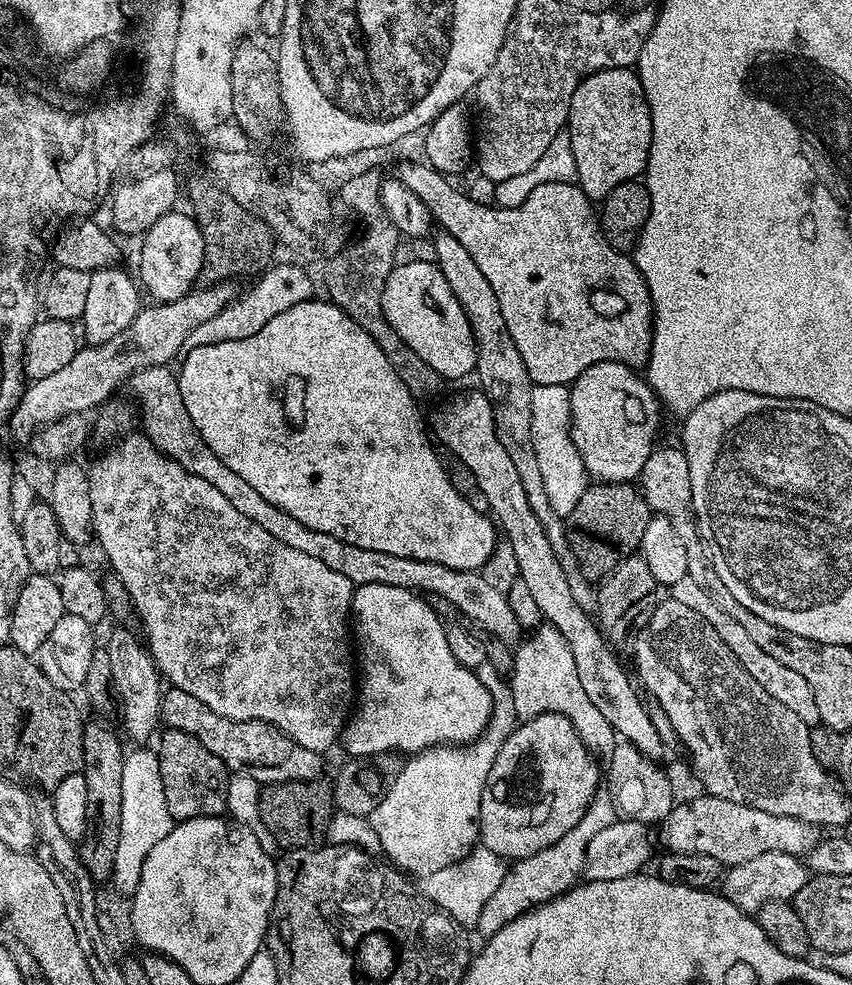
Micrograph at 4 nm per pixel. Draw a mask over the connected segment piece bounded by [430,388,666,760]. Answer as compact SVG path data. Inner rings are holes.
M474 388L445 398L437 403L439 406L432 420L430 418L431 431L435 439L438 442L440 440L474 474L475 487L486 495L491 506L491 515L497 520L503 535L505 532L505 541L513 547L514 554L517 555L520 579L529 587L541 617L566 638L574 655L575 669L582 690L585 690L590 702L601 711L606 722L609 722L621 739L628 740L648 759L662 759L666 745L662 743L658 730L653 726L647 705L640 700L595 619L575 601L550 540L546 538L542 524L530 504L526 502L526 492L519 481L518 470L502 442L498 441L492 404L488 396L483 389Z

